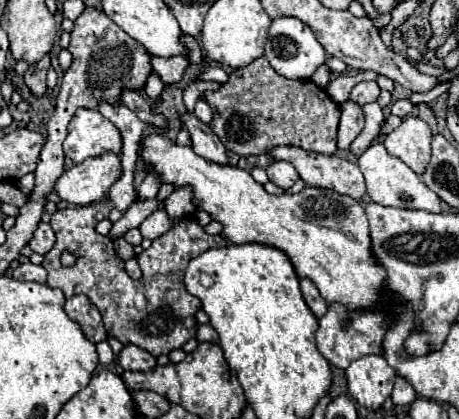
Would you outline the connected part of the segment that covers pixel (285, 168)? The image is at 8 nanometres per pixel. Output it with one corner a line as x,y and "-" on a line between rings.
273,162
269,168
267,168
267,174
269,174
269,180
273,184
277,184
279,188
291,188
297,180
299,180
299,174
297,170
293,168
291,162

